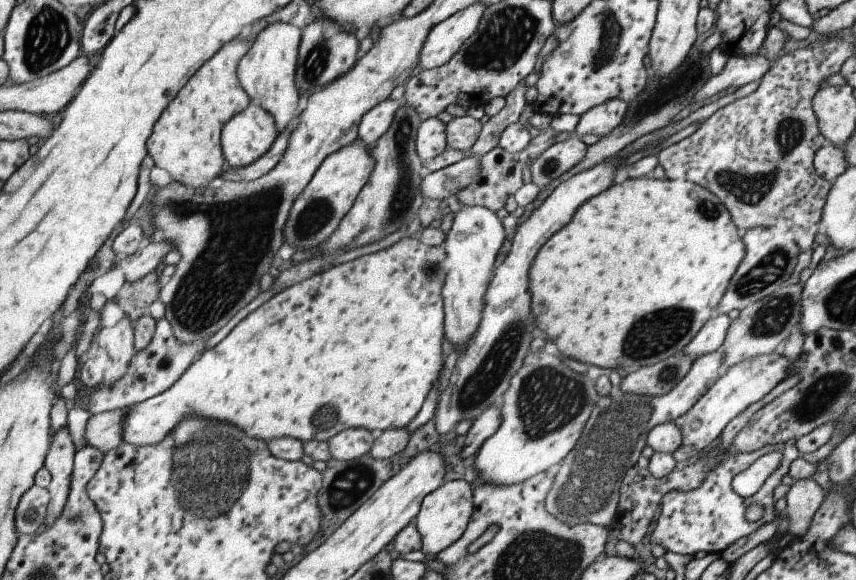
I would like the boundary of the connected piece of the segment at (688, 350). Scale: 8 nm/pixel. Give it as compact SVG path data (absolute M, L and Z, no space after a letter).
M714 313L684 347L681 354L694 360L699 356L716 352L722 347L730 322L730 319L725 314Z

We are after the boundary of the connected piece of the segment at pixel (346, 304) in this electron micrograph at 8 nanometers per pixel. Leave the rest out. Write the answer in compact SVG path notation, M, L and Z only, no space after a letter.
M403 237L389 248L359 256L355 260L349 260L345 264L331 266L328 270L315 274L304 282L296 283L278 294L271 296L267 302L263 302L259 308L255 308L248 316L245 316L219 344L205 350L197 360L179 376L179 379L167 388L162 394L142 401L129 407L120 423L121 441L132 446L155 445L188 415L215 419L240 429L246 436L257 438L259 441L271 441L271 438L279 436L290 437L299 440L302 444L308 441L327 441L336 436L341 430L364 429L373 434L390 429L405 429L407 424L415 418L421 409L431 386L439 376L443 364L441 350L441 337L443 333L443 310L441 288L446 274L446 257L442 246L426 246L415 238Z

